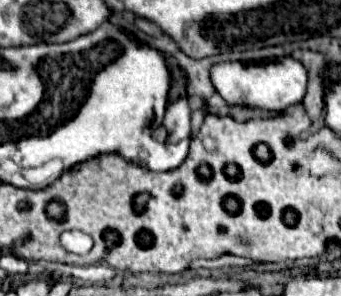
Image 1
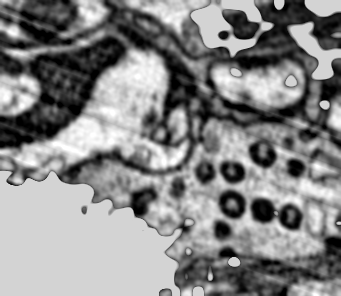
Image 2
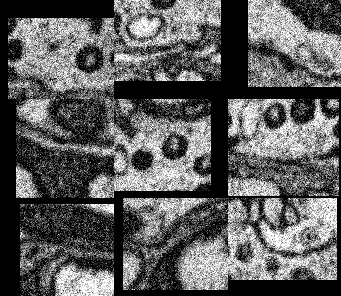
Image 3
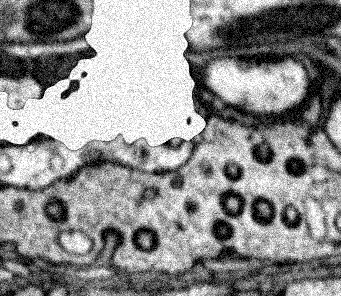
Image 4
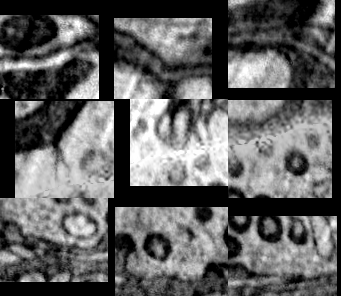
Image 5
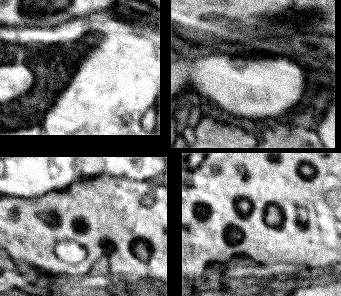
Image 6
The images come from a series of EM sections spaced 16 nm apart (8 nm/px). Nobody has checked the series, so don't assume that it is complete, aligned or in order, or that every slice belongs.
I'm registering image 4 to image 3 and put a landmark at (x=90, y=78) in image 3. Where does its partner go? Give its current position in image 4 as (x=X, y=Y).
(x=144, y=258)

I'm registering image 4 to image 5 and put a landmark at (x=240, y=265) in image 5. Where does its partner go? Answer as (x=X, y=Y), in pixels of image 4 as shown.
(x=233, y=249)

